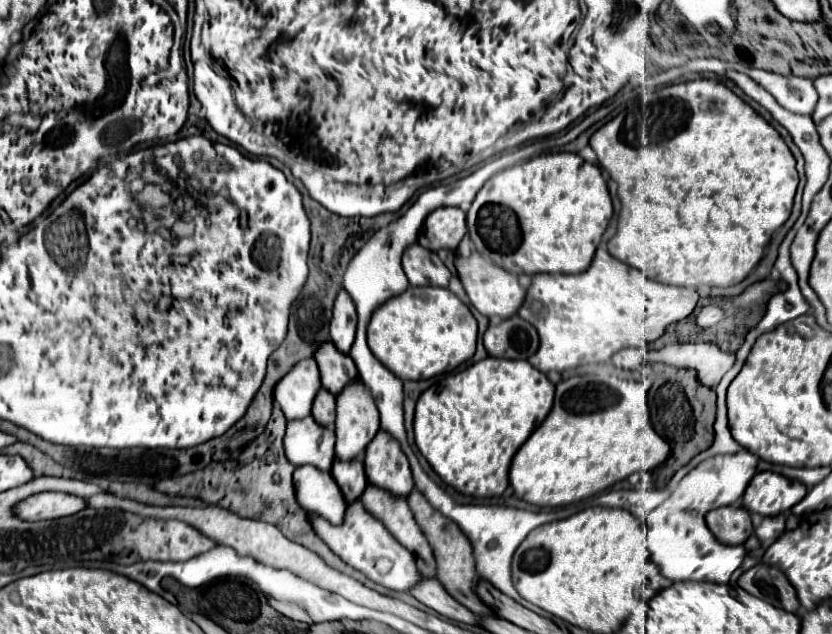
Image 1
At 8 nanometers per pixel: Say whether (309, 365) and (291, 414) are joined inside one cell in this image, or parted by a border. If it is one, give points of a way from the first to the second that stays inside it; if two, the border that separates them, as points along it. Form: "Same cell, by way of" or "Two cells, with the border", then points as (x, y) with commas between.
Same cell, by way of (303, 389)

